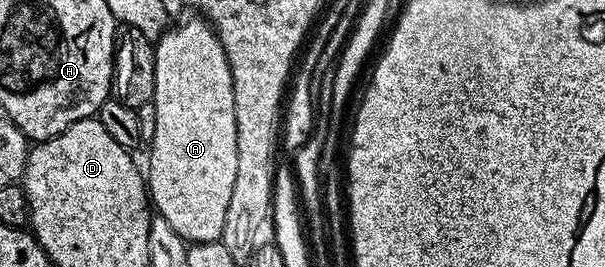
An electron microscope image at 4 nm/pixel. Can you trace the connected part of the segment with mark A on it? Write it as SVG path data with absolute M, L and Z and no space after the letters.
M203 19L195 20L184 21L181 25L176 26L173 24L167 31L161 33L160 40L155 42L156 86L151 101L156 105L157 125L150 136L152 150L148 153L148 169L146 165L146 188L155 212L162 219L166 219L166 223L170 223L170 227L174 227L174 231L178 231L178 235L182 235L184 240L189 243L218 241L223 238L226 207L230 207L230 195L234 191L234 183L238 175L238 135L236 134L236 116L234 115L234 87L232 86L232 76L226 59L226 51L216 37L216 33L212 30L212 26Z

